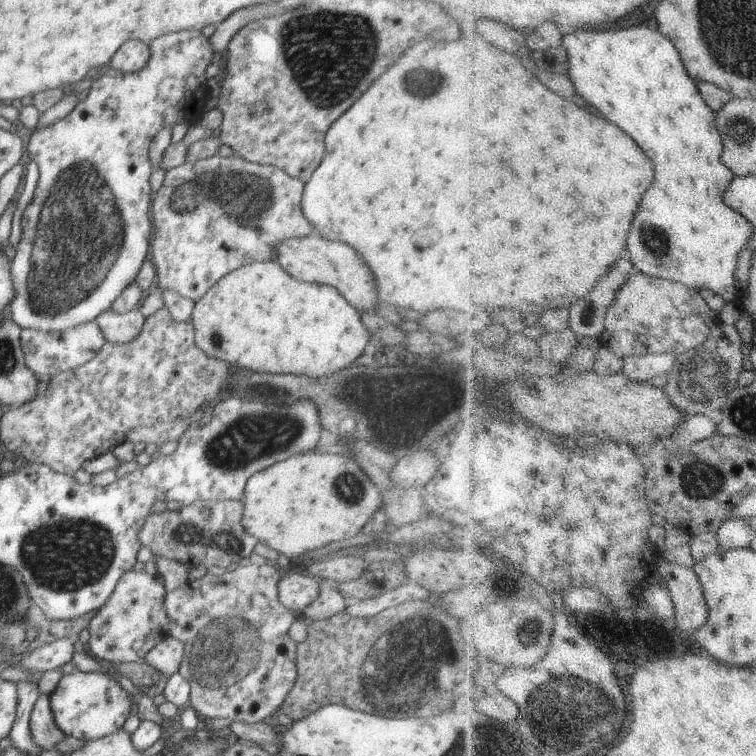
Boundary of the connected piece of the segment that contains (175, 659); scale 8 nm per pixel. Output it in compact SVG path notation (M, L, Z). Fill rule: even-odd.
M167 636L146 654L144 660L154 669L172 676L179 670L184 654L185 645Z

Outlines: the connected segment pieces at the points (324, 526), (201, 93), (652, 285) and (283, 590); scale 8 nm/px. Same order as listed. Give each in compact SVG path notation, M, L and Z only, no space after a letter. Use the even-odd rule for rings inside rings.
M324 449L320 452L308 452L307 454L300 454L284 460L254 474L246 484L245 496L242 502L244 506L244 517L241 519L243 530L248 535L255 537L260 543L276 550L280 553L280 556L285 556L288 559L300 559L304 554L324 548L325 546L343 547L345 542L352 538L355 534L361 535L362 527L369 522L372 516L381 508L382 488L376 487L370 480L369 477L359 468L359 465L354 460L346 457L345 455L338 455L334 453L326 453Z
M186 30L178 34L168 34L150 44L150 57L148 63L140 71L122 73L112 68L103 69L100 77L92 83L90 92L84 102L79 102L66 119L56 122L52 127L28 131L25 139L28 145L28 158L34 161L40 170L40 180L34 192L31 203L24 212L22 222L22 237L16 250L16 256L11 262L11 278L15 291L13 300L9 303L7 317L20 329L42 329L57 332L82 325L87 321L96 320L96 316L109 310L112 303L120 294L136 281L144 260L150 257L151 241L153 240L153 227L151 218L151 205L153 192L150 188L150 177L154 168L150 165L149 151L152 140L158 132L167 127L174 127L179 123L198 123L200 117L210 106L208 102L208 88L206 70L212 64L215 56L210 40L198 30Z
M635 273L619 291L615 305L610 308L601 340L604 347L612 348L624 358L651 353L673 353L680 357L705 344L719 323L719 315L704 299L700 289Z
M303 573L286 574L277 585L279 602L297 614L303 612L318 596L321 586Z

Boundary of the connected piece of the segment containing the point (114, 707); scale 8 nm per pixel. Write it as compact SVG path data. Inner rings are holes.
M75 671L64 675L50 694L51 710L58 729L78 740L90 741L113 734L131 715L130 696L111 674Z

